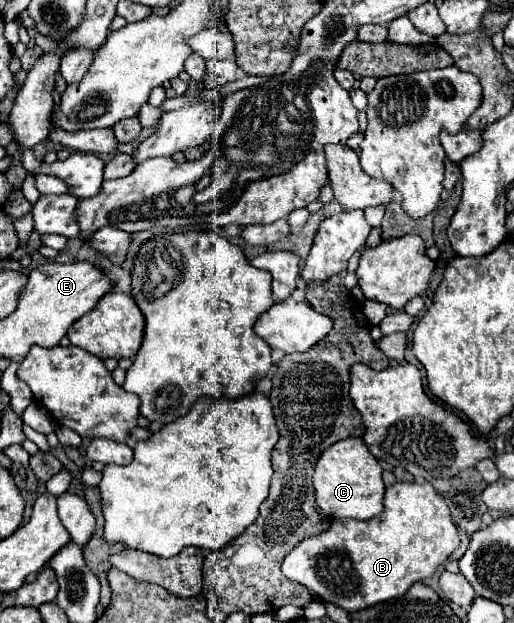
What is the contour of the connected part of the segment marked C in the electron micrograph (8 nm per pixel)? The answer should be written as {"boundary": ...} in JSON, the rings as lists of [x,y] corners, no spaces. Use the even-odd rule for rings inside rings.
{"boundary":[[[345,438],[329,446],[315,464],[313,486],[317,506],[331,518],[369,520],[383,510],[383,480],[377,458],[367,450],[363,438]]]}

